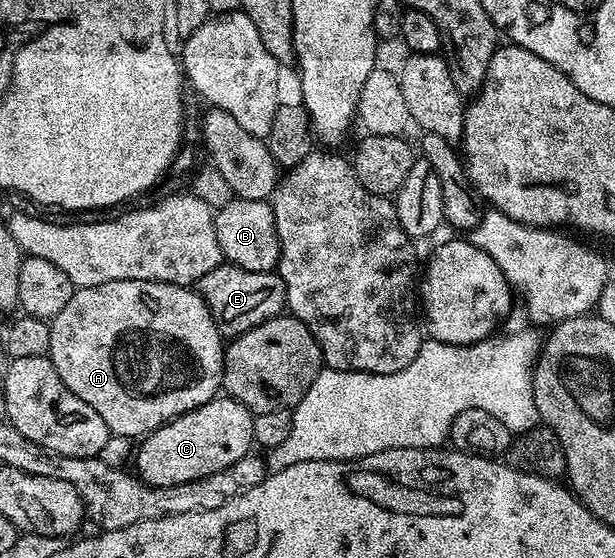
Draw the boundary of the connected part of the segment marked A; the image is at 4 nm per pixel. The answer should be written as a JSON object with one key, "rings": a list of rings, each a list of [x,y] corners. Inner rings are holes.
{"rings":[[[142,279],[80,287],[50,324],[48,356],[62,383],[102,415],[109,434],[143,438],[221,392],[226,341],[195,288]]]}

